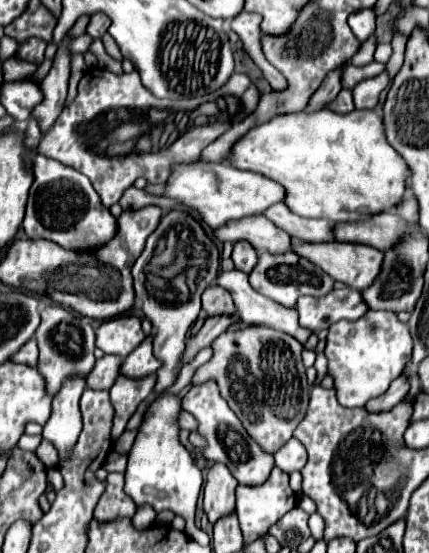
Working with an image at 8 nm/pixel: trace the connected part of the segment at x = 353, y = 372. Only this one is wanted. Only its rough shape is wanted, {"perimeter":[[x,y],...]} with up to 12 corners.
{"perimeter":[[396,313],[330,325],[338,403],[364,407],[412,355]]}

